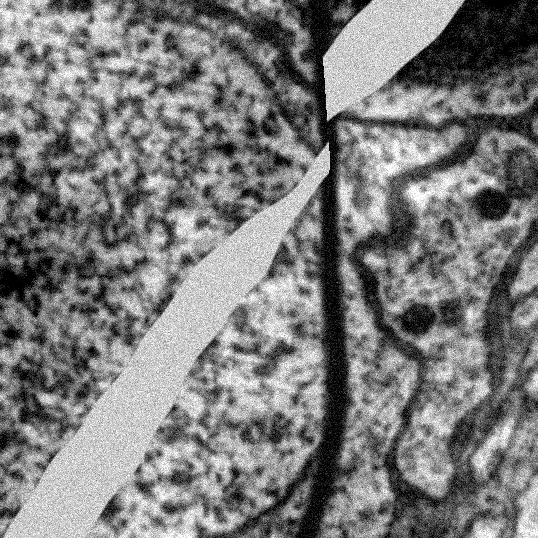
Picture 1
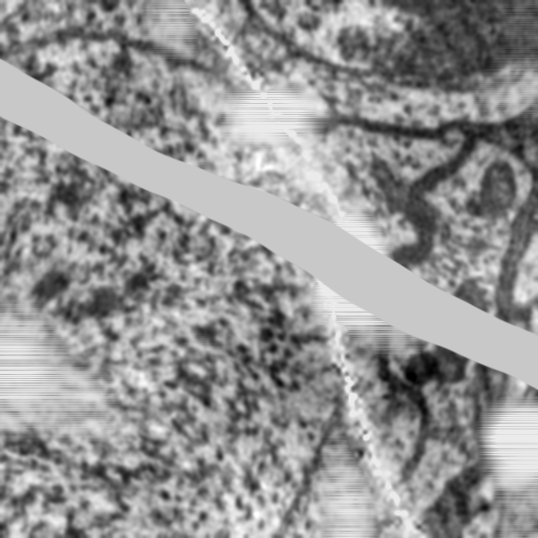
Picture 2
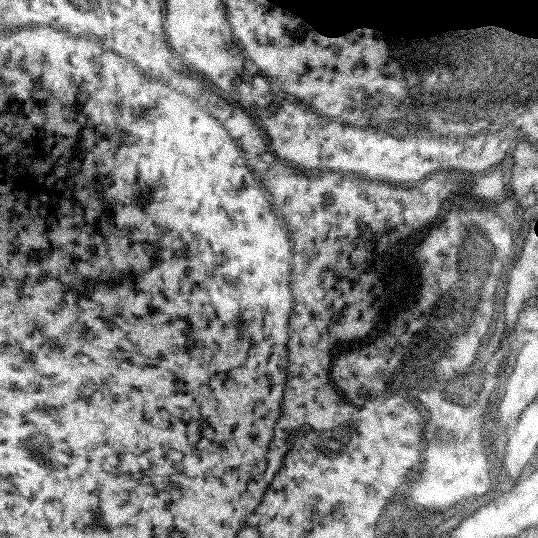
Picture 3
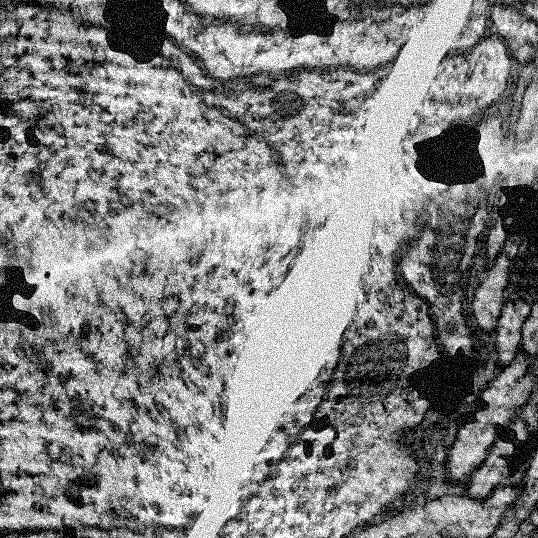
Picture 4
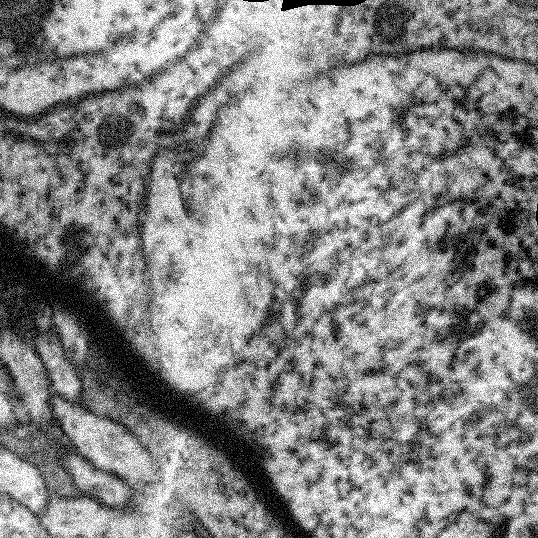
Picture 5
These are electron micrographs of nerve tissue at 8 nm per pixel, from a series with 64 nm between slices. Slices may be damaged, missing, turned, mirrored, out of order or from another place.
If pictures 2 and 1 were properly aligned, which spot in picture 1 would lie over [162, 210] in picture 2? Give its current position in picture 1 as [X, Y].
[159, 119]

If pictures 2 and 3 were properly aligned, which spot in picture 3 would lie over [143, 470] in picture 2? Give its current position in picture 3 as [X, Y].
[88, 459]

